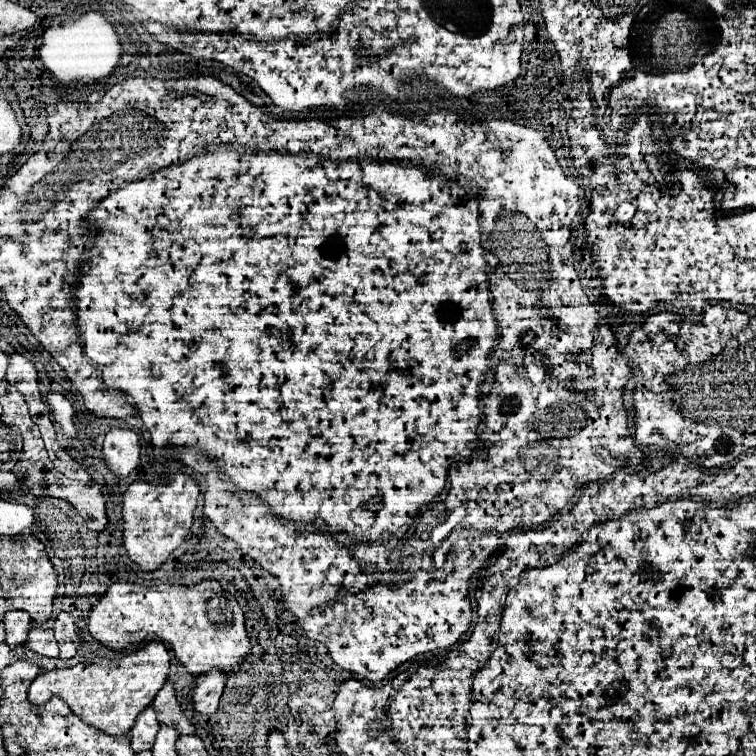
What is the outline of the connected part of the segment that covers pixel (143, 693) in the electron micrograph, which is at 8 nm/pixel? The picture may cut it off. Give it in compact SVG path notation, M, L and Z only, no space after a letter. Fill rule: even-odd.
M153 641L143 649L121 659L97 659L93 663L79 663L69 669L53 669L37 675L27 691L33 705L45 705L51 697L63 699L77 717L107 735L125 735L135 725L137 715L149 707L165 685L171 657L163 643Z

